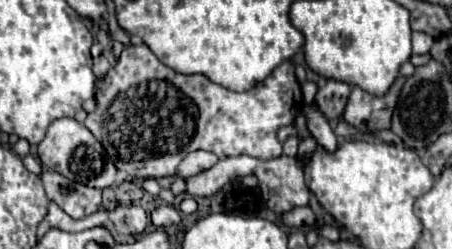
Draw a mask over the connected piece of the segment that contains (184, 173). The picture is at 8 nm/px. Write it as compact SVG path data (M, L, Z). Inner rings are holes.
M203 150L191 152L191 154L187 154L185 160L179 164L177 176L181 176L181 178L195 176L195 174L199 174L199 172L211 168L213 164L217 164L217 160L219 160L219 158L217 158L215 154L211 154L211 152L203 152Z

